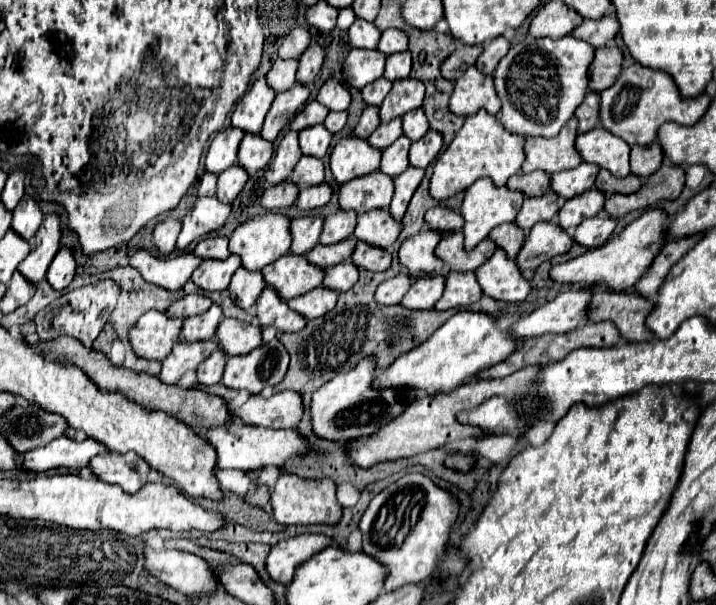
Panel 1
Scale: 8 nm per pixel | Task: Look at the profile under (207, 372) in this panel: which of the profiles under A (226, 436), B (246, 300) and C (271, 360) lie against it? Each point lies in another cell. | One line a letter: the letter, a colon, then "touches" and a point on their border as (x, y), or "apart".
A: apart
B: apart
C: touches (223, 369)

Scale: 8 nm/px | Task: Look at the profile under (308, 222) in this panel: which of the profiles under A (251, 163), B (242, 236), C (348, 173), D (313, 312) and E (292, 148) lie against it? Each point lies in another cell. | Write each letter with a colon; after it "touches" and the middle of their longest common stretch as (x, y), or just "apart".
A: apart
B: touches (289, 236)
C: apart
D: apart
E: apart

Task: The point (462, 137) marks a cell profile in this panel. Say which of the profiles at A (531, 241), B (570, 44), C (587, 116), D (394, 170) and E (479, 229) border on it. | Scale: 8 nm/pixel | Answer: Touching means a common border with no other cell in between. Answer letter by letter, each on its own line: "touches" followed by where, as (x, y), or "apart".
A: apart
B: touches (508, 130)
C: apart
D: apart
E: touches (482, 178)

